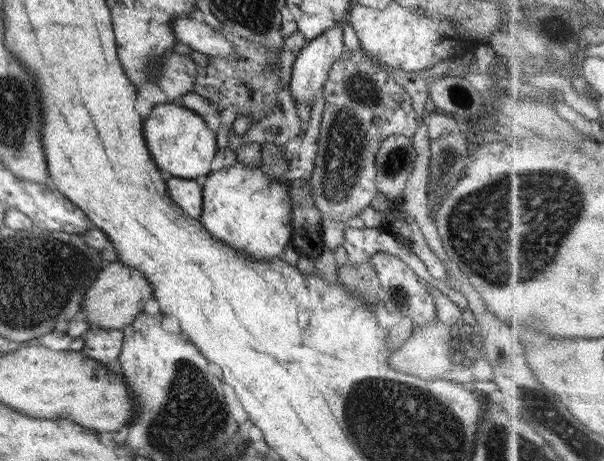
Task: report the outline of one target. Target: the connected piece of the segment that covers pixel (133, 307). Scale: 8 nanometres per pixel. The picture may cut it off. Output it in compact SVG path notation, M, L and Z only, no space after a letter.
M120 260L109 262L95 274L94 280L88 286L90 289L86 289L80 301L80 310L86 312L86 320L90 322L90 327L121 330L143 311L146 301L154 298L152 284L146 280L146 276Z

